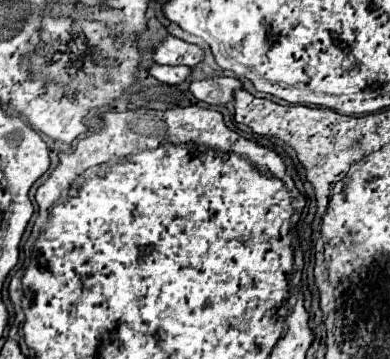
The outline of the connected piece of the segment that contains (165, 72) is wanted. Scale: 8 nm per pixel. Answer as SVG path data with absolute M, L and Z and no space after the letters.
M150 64L146 70L148 70L150 76L154 76L162 84L180 84L190 76L188 66L158 66L158 64Z

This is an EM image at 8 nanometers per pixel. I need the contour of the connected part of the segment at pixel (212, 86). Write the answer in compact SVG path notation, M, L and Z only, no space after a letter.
M206 78L190 82L190 92L196 100L206 104L226 104L232 102L232 92L240 88L240 82L236 78Z

